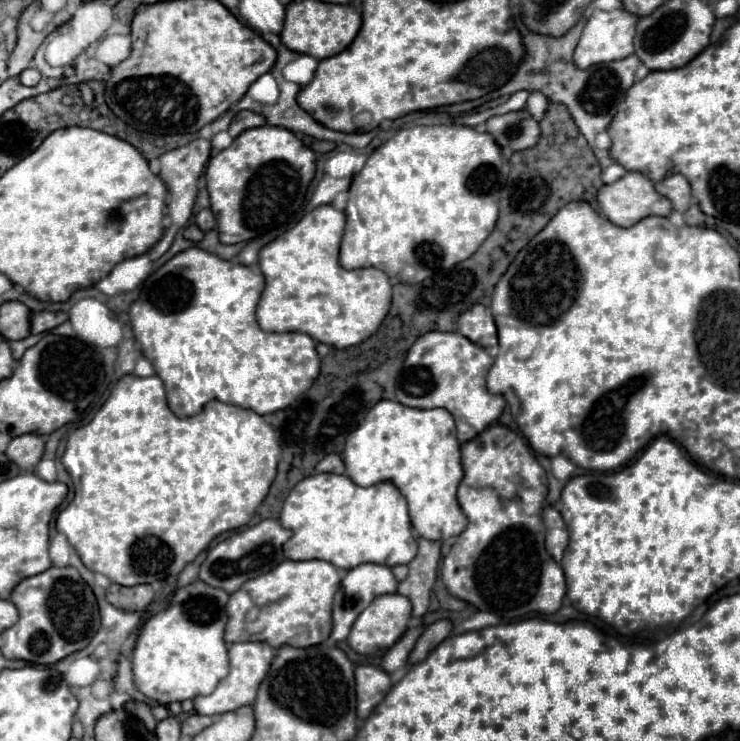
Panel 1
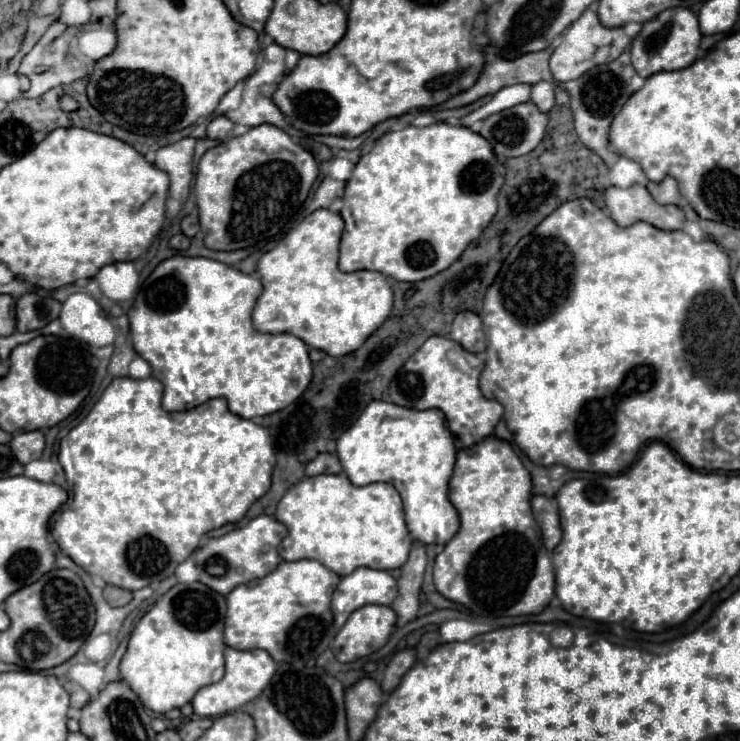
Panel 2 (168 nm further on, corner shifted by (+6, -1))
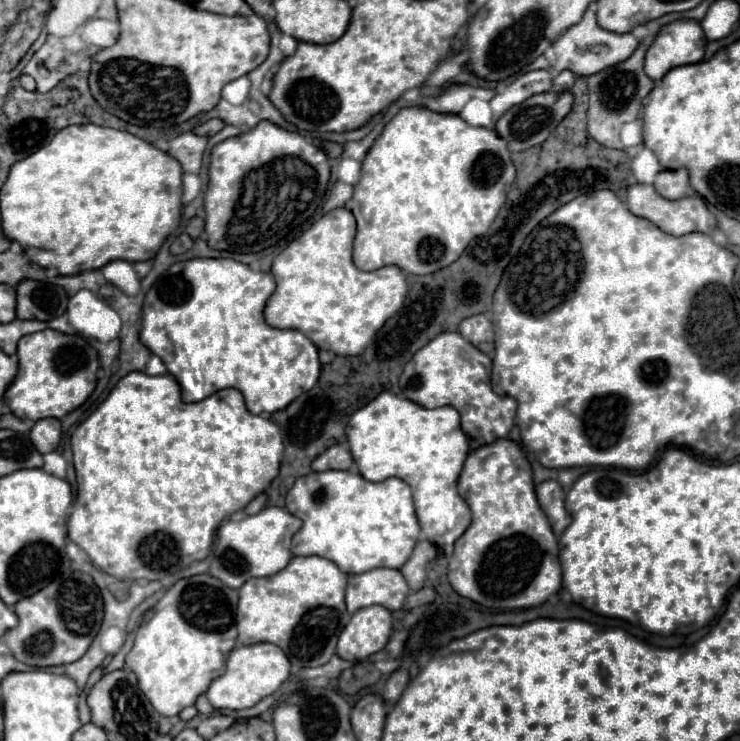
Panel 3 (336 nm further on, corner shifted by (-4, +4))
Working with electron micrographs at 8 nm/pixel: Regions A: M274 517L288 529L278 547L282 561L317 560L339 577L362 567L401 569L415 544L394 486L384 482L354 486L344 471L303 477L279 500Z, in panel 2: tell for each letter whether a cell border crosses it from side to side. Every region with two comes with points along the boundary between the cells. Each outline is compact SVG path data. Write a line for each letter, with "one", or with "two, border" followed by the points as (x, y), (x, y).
A: one

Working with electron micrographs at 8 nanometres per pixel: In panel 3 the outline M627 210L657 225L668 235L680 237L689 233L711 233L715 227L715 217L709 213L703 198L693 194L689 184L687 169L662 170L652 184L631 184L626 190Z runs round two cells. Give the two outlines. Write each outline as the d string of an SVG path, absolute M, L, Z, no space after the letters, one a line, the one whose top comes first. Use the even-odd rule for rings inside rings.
M687 169L662 170L652 183L660 196L677 200L693 195Z
M631 184L626 190L625 204L632 215L651 221L666 234L675 237L687 235L694 231L711 233L715 227L715 217L709 213L703 198L695 194L677 200L669 200L660 196L652 184Z

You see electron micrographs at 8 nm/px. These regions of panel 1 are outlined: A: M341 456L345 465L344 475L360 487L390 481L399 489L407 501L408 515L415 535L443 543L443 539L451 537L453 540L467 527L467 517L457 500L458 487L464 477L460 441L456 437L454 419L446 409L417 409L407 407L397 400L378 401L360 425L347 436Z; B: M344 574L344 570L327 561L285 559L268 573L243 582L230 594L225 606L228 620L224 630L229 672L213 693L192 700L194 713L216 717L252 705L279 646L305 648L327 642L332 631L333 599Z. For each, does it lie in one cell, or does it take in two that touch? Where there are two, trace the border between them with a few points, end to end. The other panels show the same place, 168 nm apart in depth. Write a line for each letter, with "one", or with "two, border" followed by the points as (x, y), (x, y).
A: one
B: two, border (228, 644), (235, 641), (265, 640), (275, 649)

